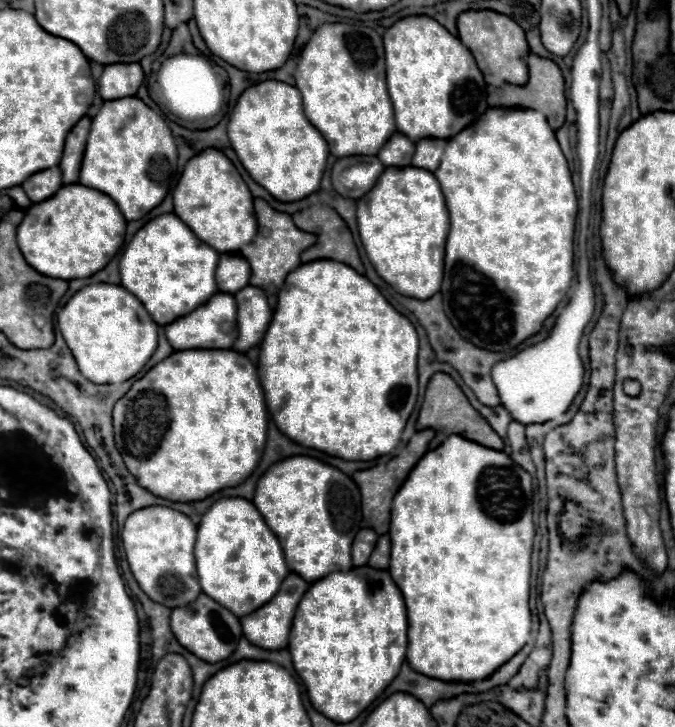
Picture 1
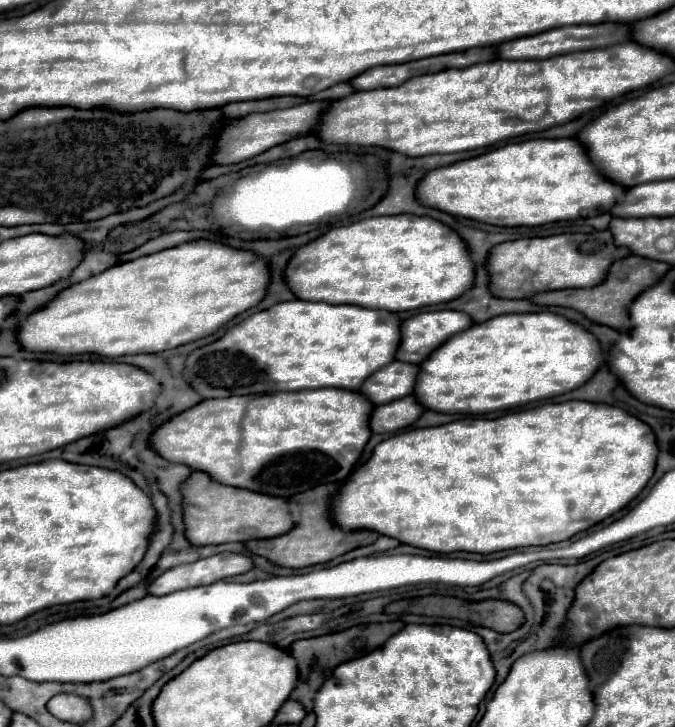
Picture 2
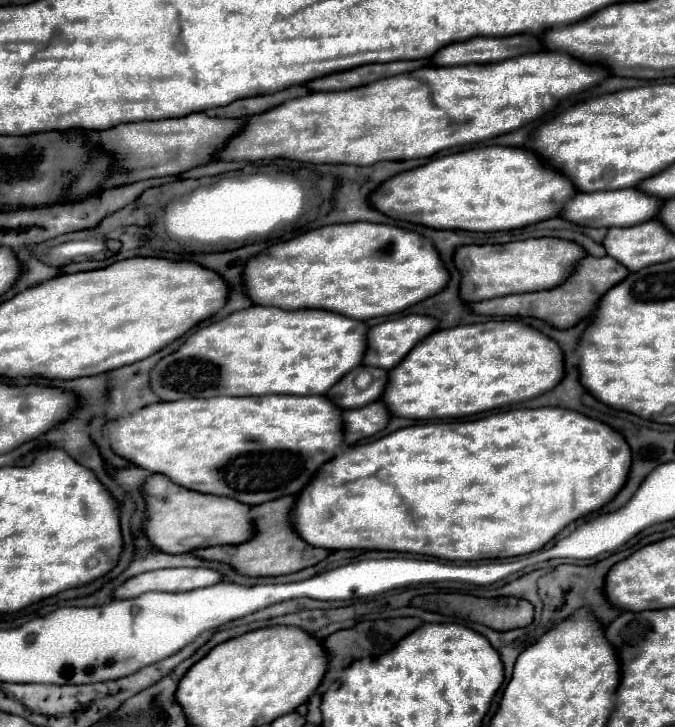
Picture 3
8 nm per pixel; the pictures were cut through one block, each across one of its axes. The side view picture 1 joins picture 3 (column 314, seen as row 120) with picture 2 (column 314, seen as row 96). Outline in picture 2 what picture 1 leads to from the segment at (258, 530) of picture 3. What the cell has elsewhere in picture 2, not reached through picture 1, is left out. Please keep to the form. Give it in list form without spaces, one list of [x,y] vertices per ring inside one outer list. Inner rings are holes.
[[[324,484],[324,486],[316,486],[306,490],[302,500],[302,516],[300,520],[294,524],[294,528],[282,536],[276,538],[268,538],[268,540],[248,540],[244,542],[246,550],[250,554],[256,556],[264,556],[266,560],[284,566],[284,568],[306,568],[306,566],[316,566],[316,564],[324,564],[334,560],[336,556],[342,556],[354,548],[360,546],[368,546],[372,544],[380,534],[372,532],[372,530],[356,530],[356,532],[344,532],[338,526],[334,526],[332,522],[328,522],[328,496],[332,496],[332,492],[336,490],[338,484]]]

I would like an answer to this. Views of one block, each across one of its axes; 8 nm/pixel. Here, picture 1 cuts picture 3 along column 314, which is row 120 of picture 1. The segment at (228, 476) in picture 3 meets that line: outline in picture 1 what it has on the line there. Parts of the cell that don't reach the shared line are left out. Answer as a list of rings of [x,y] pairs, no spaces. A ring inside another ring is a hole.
[[[408,16],[398,20],[384,32],[384,52],[386,52],[386,84],[390,100],[394,104],[394,116],[398,120],[398,130],[406,134],[412,142],[420,138],[452,138],[462,128],[474,122],[486,108],[486,82],[476,66],[470,50],[452,36],[442,24],[430,16]]]

